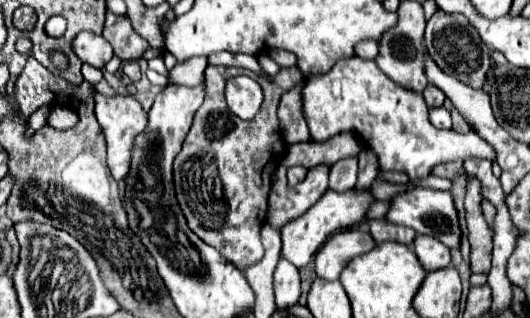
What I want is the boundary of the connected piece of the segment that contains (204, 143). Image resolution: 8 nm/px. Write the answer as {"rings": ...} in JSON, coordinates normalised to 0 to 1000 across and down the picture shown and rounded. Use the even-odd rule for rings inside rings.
{"rings":[[[406,211],[387,217],[391,305],[368,355],[364,393],[349,431],[349,450],[326,506],[326,569],[338,651],[364,733],[391,770],[406,777],[447,846],[462,846],[496,808],[492,714],[504,664],[504,619],[511,601],[511,557],[526,525],[538,481],[538,437],[526,406],[523,330],[538,286],[568,261],[568,223],[560,211],[530,211],[515,242],[496,242],[466,217]],[[466,236],[485,248],[496,274],[500,318],[492,349],[474,381],[455,381],[428,343],[425,261],[436,242]]]}

